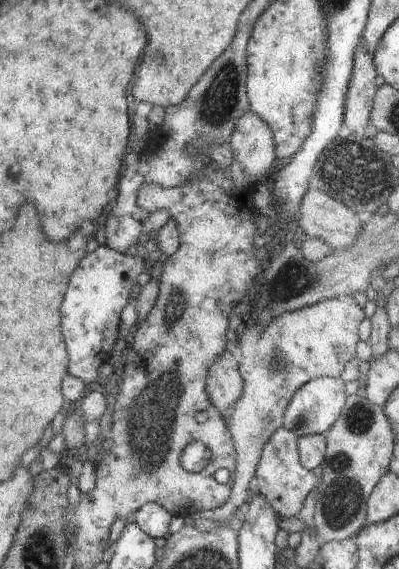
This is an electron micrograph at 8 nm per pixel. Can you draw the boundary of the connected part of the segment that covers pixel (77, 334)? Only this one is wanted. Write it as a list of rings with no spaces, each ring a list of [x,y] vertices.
[[[106,245],[97,246],[92,253],[87,253],[75,268],[75,273],[73,273],[67,293],[65,293],[65,299],[63,299],[63,307],[61,307],[61,327],[63,327],[65,345],[69,351],[68,373],[84,381],[87,386],[97,381],[99,365],[107,361],[115,361],[117,356],[122,353],[123,345],[118,339],[121,311],[127,304],[137,277],[147,269],[145,261],[139,255],[128,256],[112,250]]]

